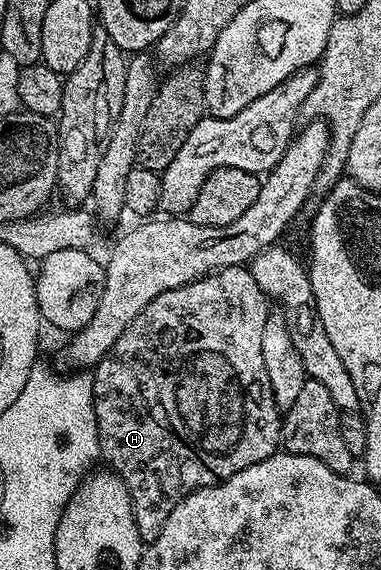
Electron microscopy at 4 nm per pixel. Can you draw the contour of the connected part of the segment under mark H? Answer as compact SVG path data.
M248 266L224 267L187 285L159 293L159 297L155 297L139 313L139 317L135 317L135 321L131 321L131 325L123 329L123 337L119 337L119 341L115 341L115 345L111 345L109 352L97 362L96 367L92 368L93 408L97 422L99 455L102 460L105 458L109 462L106 464L116 471L123 485L127 485L127 493L131 497L131 509L135 513L135 525L139 529L142 544L148 545L151 541L155 541L155 537L159 537L159 529L167 525L171 509L175 509L175 505L186 499L192 491L213 487L216 483L235 477L235 473L247 469L247 465L255 465L267 457L278 454L283 415L277 410L271 383L267 379L267 365L263 365L263 329L265 322L271 317L268 305L270 306L267 296L259 289Z

